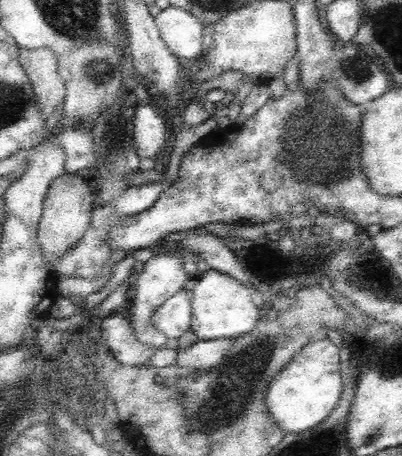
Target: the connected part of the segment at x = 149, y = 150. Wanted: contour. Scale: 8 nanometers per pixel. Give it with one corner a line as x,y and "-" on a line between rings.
150,105
140,106
133,117
133,146
135,152
143,157
154,159
162,145
166,133
162,118

